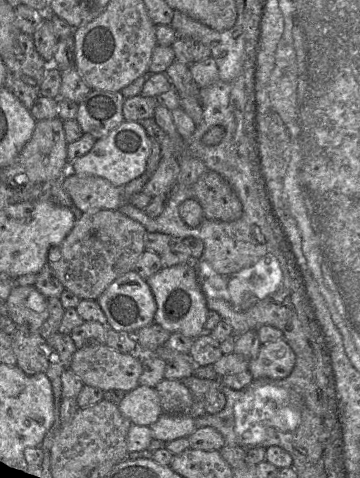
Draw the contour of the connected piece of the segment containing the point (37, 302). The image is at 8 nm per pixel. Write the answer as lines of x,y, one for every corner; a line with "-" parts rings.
36,287
13,288
6,303
6,316
18,326
27,326
30,332
39,332
47,319
47,299

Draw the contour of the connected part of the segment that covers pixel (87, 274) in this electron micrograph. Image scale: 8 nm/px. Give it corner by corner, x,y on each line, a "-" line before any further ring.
119,210
85,212
75,219
71,232
59,247
48,253
47,265
54,271
64,289
80,300
97,300
119,276
133,270
145,251
146,229

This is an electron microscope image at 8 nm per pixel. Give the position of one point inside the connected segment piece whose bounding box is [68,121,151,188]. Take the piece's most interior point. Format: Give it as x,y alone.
120,157

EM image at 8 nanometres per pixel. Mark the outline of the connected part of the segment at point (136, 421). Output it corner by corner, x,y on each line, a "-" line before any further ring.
144,385
127,392
118,409
132,424
139,426
150,427
163,414
156,389

